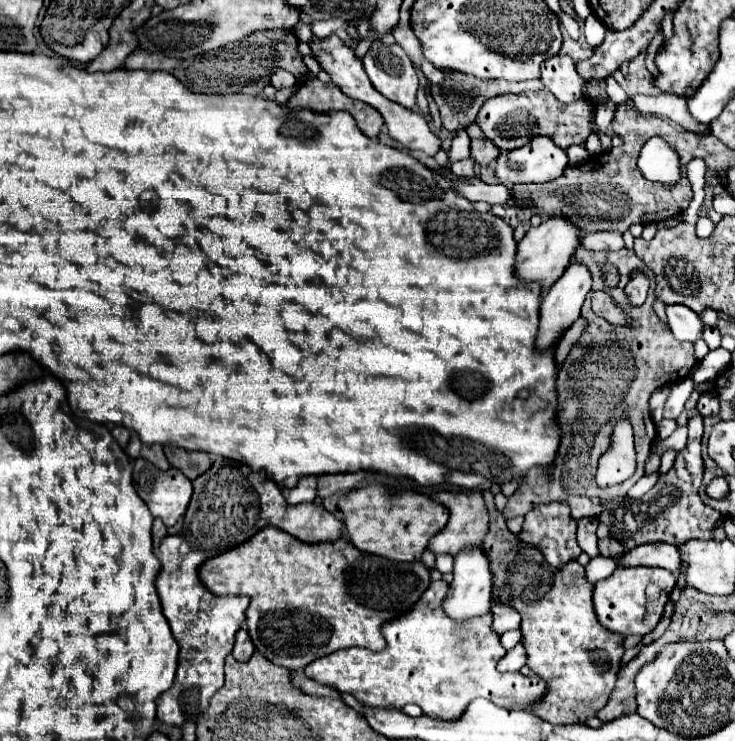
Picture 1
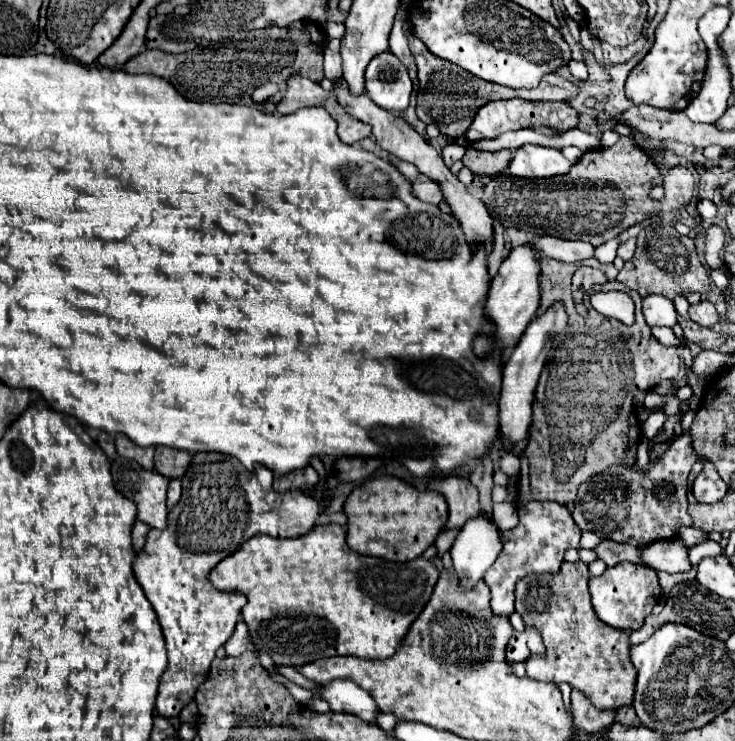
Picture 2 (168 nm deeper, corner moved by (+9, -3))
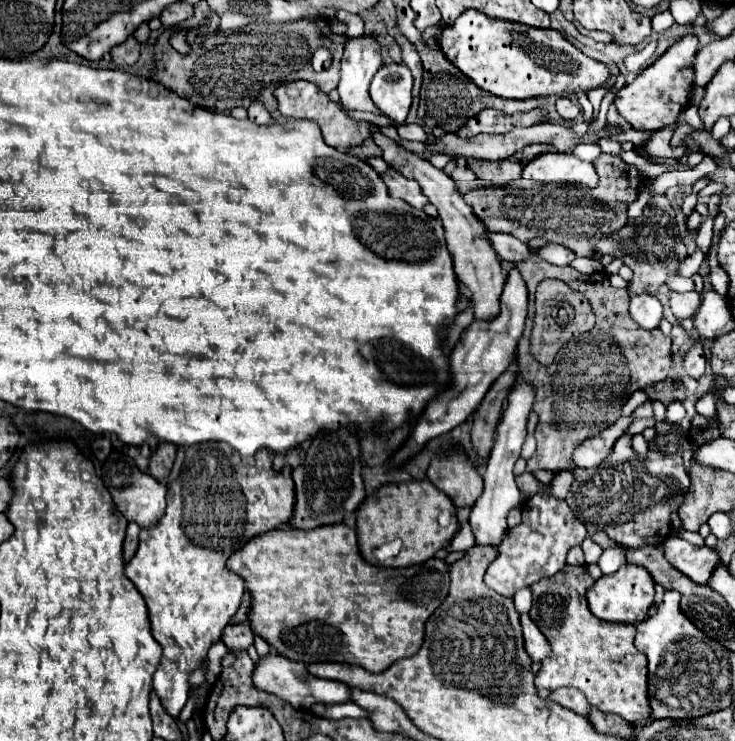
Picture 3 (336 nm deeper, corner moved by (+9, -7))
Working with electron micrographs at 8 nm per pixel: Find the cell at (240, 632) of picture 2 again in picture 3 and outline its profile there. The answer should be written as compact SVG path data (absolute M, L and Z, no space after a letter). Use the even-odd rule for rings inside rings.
M228 624L228 628L224 628L222 632L222 642L230 652L240 652L252 646L254 634L248 624Z

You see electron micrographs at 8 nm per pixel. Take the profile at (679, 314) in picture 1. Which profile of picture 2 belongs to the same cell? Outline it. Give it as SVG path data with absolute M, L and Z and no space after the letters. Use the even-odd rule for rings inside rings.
M644 296L642 314L648 326L668 326L676 324L676 308L664 296Z

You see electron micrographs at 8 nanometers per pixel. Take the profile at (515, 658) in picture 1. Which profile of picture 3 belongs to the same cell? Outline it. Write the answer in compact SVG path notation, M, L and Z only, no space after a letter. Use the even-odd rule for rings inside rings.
M528 614L520 616L522 632L524 632L524 650L532 658L532 662L542 662L552 654L548 640L542 636L542 632L536 628L536 624L530 620Z

